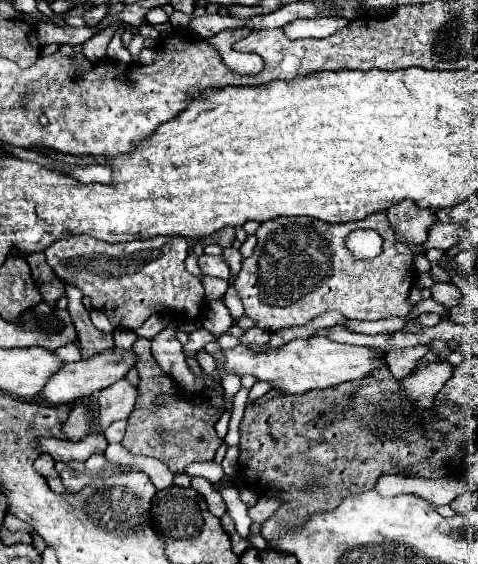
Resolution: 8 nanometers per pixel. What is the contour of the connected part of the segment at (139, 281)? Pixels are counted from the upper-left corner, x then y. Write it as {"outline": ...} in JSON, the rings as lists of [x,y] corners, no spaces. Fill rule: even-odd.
{"outline":[[[79,234],[65,236],[45,250],[47,264],[55,274],[79,288],[93,300],[93,308],[105,312],[113,328],[137,330],[143,322],[161,308],[179,312],[187,318],[197,318],[203,308],[203,284],[185,268],[189,244],[179,236],[155,236],[149,240],[133,240],[107,244],[97,238]],[[105,274],[111,274],[105,278]]]}

